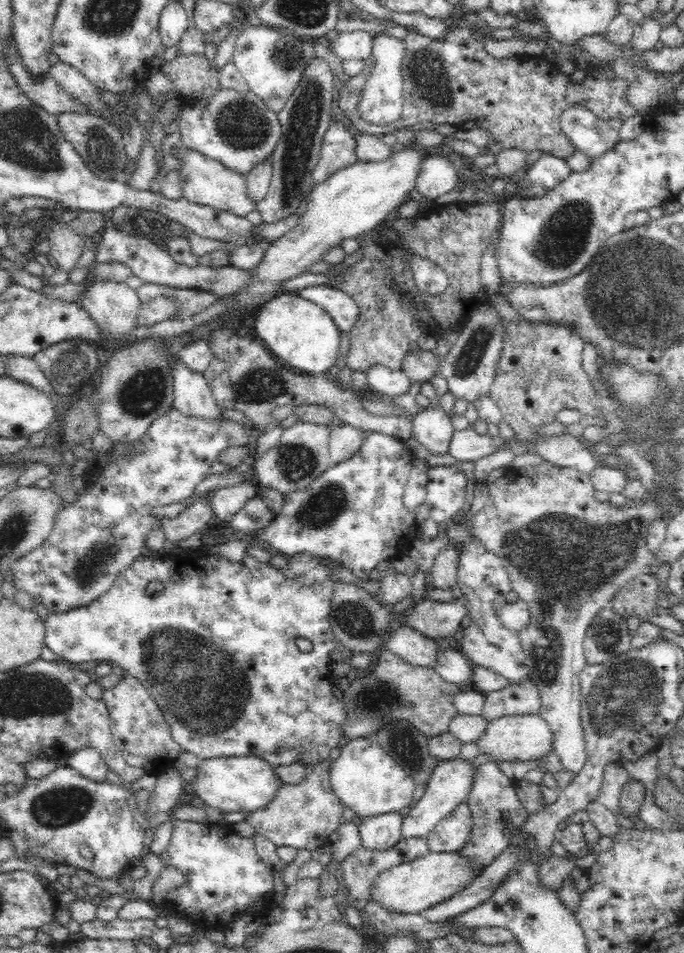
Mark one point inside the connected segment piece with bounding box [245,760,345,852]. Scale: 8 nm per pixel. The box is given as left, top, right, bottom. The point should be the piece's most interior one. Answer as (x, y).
(304, 816)

